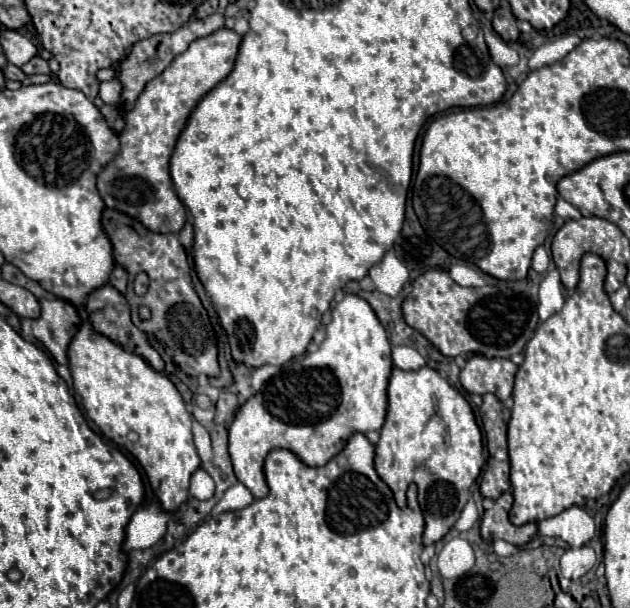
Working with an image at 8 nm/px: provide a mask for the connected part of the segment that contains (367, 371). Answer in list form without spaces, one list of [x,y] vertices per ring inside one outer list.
[[[345,295],[345,299],[331,311],[331,323],[325,329],[325,339],[319,349],[297,361],[291,371],[277,373],[269,379],[263,391],[257,391],[239,407],[229,427],[229,457],[237,479],[253,493],[255,499],[261,499],[269,493],[263,477],[263,461],[271,449],[291,449],[305,465],[321,467],[335,457],[357,431],[367,431],[365,437],[375,445],[379,441],[377,431],[385,421],[385,385],[389,383],[391,369],[391,343],[387,339],[387,331],[365,299]]]

